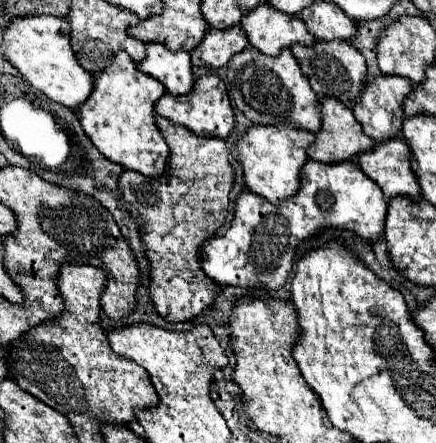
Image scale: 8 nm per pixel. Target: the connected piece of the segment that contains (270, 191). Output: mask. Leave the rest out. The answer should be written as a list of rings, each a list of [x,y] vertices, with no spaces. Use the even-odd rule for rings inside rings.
[[[253,125],[235,145],[235,153],[243,165],[243,177],[247,181],[247,189],[255,195],[271,203],[281,203],[297,193],[301,185],[301,169],[309,161],[307,149],[315,141],[311,131],[295,129],[295,127],[267,127]]]

